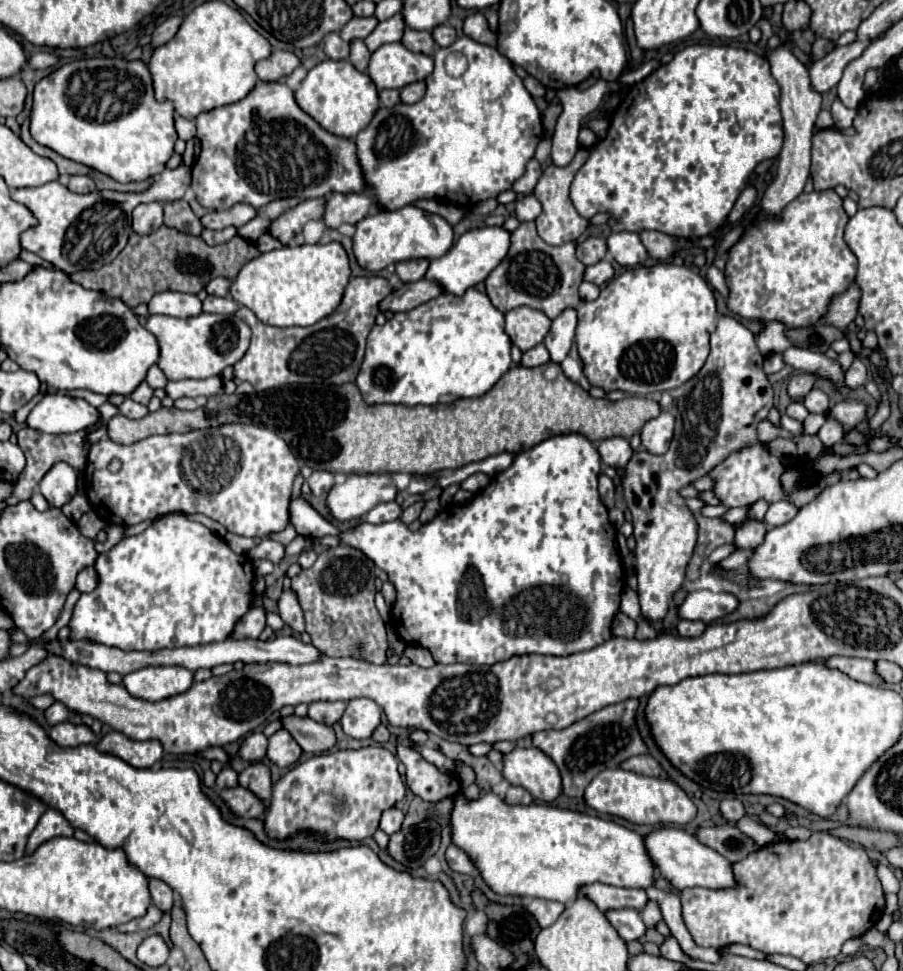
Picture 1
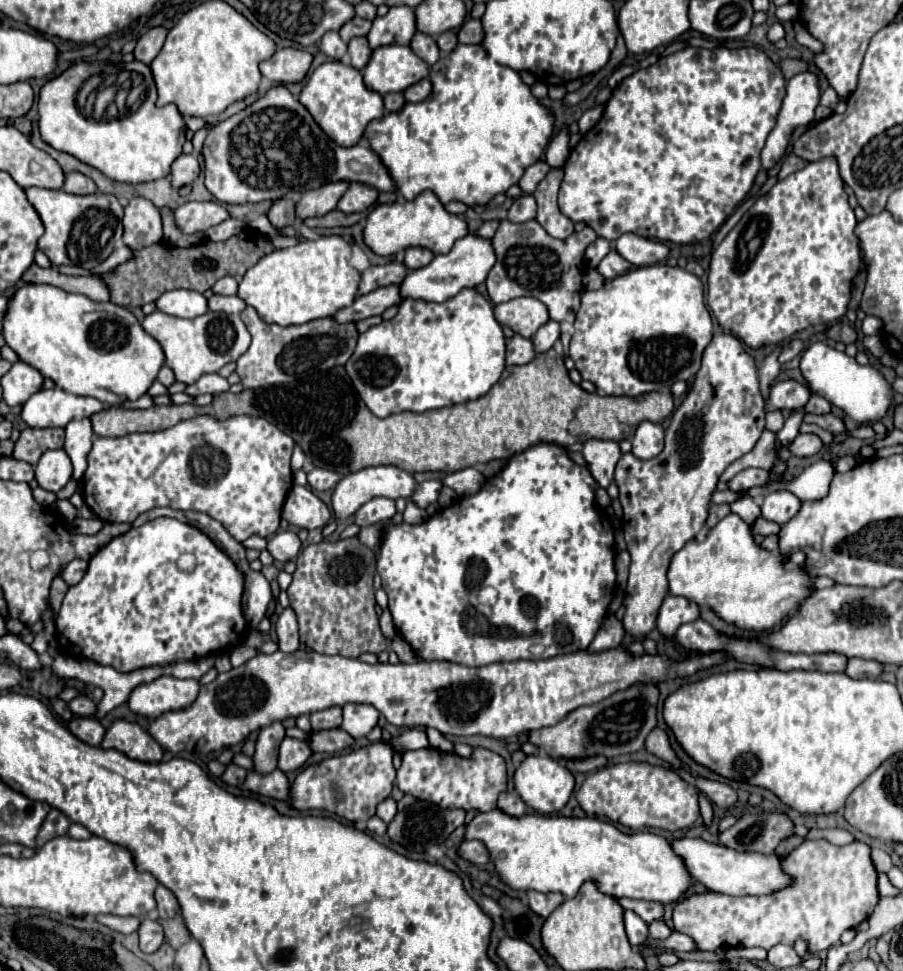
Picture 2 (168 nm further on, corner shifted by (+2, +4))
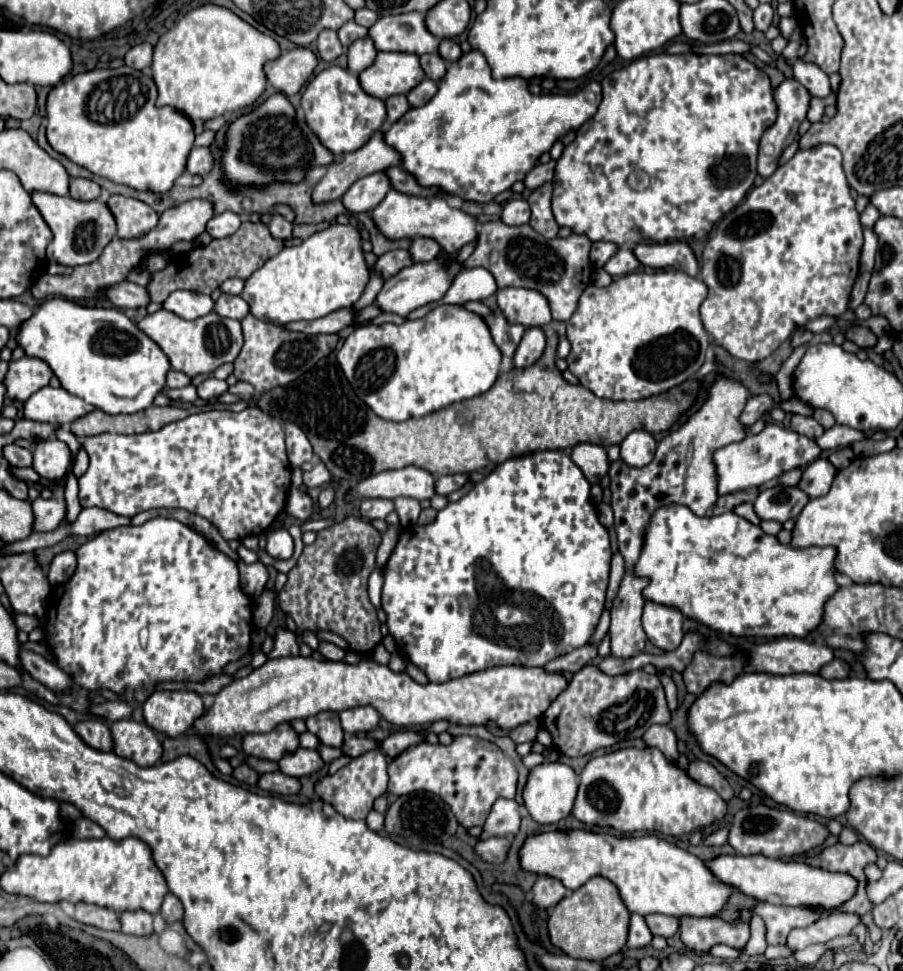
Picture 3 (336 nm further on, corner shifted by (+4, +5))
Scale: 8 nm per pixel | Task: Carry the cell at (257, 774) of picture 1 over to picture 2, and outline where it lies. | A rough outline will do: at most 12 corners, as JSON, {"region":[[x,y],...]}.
{"region":[[280,722],[260,730],[254,772],[270,774],[278,764],[278,746],[284,738]]}

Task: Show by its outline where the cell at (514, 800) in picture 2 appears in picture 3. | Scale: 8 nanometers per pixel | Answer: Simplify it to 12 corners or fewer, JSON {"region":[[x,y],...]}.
{"region":[[498,799],[482,825],[480,839],[516,835],[518,803]]}

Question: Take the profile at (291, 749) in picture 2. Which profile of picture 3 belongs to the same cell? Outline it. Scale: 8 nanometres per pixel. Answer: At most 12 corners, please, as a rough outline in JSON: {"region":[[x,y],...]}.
{"region":[[298,747],[278,765],[284,775],[304,777],[324,767],[318,751]]}

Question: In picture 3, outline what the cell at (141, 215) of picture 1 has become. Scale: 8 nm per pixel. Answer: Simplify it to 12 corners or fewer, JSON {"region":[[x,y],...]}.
{"region":[[124,195],[106,205],[118,237],[142,237],[158,223],[150,205]]}

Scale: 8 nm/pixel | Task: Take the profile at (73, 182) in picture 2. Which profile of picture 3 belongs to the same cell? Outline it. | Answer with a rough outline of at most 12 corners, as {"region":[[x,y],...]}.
{"region":[[70,179],[70,197],[98,199],[100,187],[90,179]]}

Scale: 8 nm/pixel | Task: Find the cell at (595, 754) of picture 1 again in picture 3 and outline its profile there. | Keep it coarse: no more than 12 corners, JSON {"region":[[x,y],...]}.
{"region":[[574,673],[542,715],[582,757],[670,723],[658,677]]}

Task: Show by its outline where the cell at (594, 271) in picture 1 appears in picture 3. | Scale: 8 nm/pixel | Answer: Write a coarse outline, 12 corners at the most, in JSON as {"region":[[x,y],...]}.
{"region":[[620,249],[606,263],[612,277],[632,273],[640,267],[632,249]]}

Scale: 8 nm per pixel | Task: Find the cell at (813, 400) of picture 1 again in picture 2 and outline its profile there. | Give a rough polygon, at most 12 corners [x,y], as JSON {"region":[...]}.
{"region":[[812,394],[804,412],[826,414],[832,410],[826,398]]}

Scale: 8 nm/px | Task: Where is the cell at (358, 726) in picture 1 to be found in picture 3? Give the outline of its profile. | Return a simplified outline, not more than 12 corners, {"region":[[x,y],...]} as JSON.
{"region":[[372,707],[340,713],[342,729],[350,735],[372,731],[380,715]]}

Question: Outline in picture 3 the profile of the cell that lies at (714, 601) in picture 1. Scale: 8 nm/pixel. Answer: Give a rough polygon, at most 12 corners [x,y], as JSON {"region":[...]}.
{"region":[[644,603],[644,633],[652,645],[674,651],[684,615]]}

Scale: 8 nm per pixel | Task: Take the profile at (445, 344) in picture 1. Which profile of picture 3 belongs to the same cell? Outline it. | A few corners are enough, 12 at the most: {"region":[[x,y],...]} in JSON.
{"region":[[436,305],[358,327],[336,357],[378,417],[486,393],[502,361],[482,317]]}

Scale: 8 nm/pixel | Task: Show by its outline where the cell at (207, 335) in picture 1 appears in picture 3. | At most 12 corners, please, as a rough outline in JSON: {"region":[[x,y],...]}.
{"region":[[160,309],[138,327],[174,371],[212,373],[242,349],[240,321]]}

